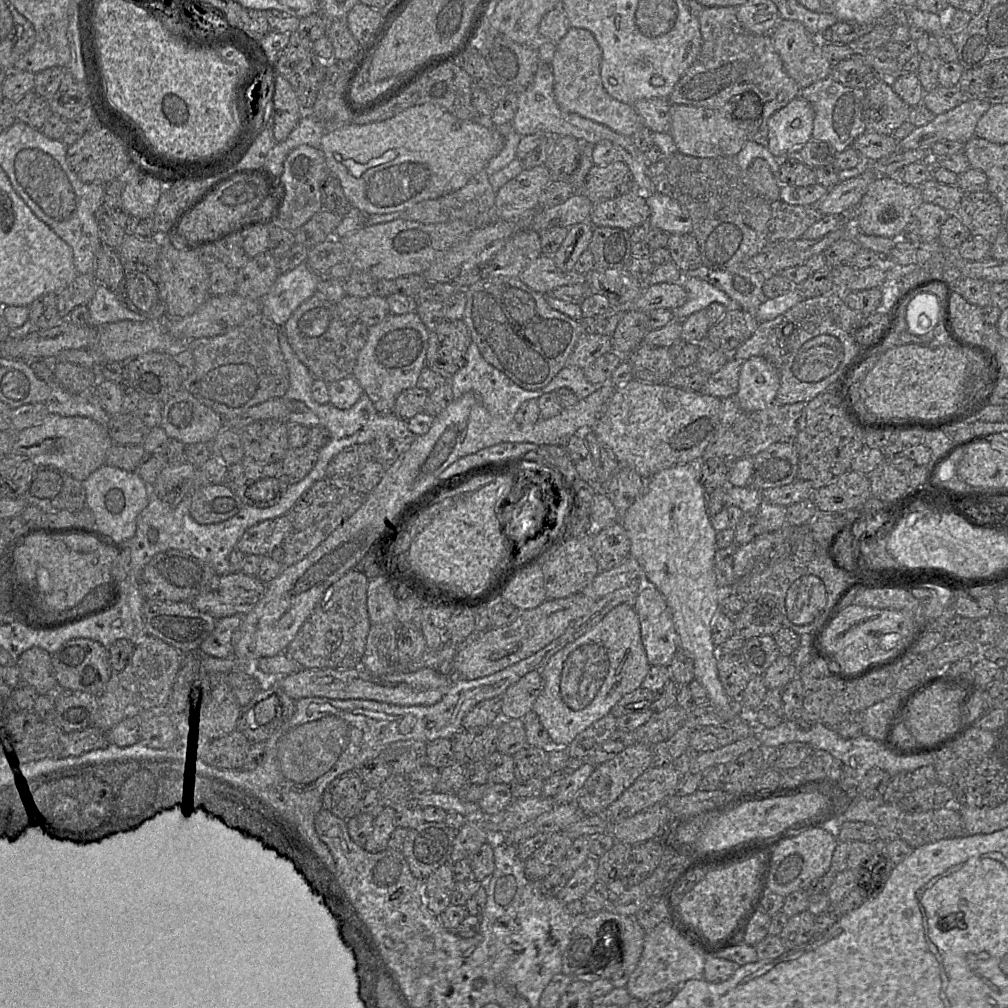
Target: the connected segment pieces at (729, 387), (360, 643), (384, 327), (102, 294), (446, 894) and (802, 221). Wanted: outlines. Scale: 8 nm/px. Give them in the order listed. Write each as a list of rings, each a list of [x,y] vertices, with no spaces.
[[[730,357],[716,372],[708,377],[706,384],[699,392],[725,399],[736,395],[742,361]]]
[[[352,569],[333,583],[287,647],[286,654],[304,668],[361,667],[371,627],[367,611],[368,581],[364,573]]]
[[[416,311],[389,313],[381,322],[369,327],[367,341],[357,352],[352,376],[379,414],[393,413],[397,396],[408,388],[416,387],[420,372],[426,366],[429,333]]]
[[[98,283],[96,292],[93,299],[88,304],[89,308],[89,326],[99,327],[106,323],[118,322],[118,321],[151,321],[146,320],[137,313],[130,310],[125,304],[123,304],[116,293],[111,291],[102,283]]]
[[[453,864],[440,866],[424,881],[424,894],[429,910],[436,916],[441,915],[451,905],[455,888]]]
[[[781,200],[770,203],[771,218],[766,249],[773,249],[800,239],[805,231],[823,215],[817,205],[792,205]]]

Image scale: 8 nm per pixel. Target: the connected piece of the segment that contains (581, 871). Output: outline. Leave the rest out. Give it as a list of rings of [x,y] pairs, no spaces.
[[[589,856],[586,861],[574,872],[565,887],[556,896],[567,905],[576,900],[582,900],[597,880],[598,858]]]

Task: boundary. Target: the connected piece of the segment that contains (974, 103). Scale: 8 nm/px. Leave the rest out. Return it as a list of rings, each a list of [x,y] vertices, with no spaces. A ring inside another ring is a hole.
[[[966,99],[957,107],[935,116],[928,124],[914,128],[904,139],[898,141],[899,150],[929,149],[939,141],[956,141],[965,144],[975,136],[975,128],[980,118],[989,110],[991,104],[978,99]]]

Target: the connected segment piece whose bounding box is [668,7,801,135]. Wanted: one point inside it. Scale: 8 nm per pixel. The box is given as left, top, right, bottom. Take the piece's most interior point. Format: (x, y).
(739, 74)

